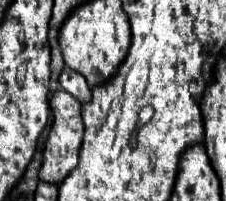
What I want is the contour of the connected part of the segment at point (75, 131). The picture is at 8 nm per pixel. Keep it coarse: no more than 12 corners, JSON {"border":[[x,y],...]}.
{"border":[[65,90],[51,96],[53,126],[41,182],[61,184],[77,166],[81,104]]}

